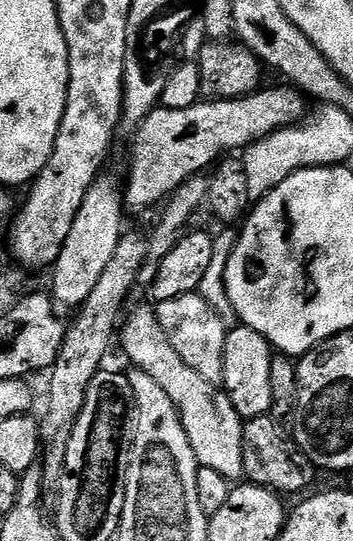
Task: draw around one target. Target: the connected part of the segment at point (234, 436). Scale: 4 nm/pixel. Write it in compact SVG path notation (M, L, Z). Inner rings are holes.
M153 306L132 307L129 308L120 327L120 347L122 343L123 353L134 362L133 366L137 370L148 373L148 377L152 377L152 381L156 381L156 385L160 385L160 389L164 389L164 393L168 393L168 397L172 397L172 405L176 405L176 409L180 413L184 433L188 433L188 445L192 445L192 453L196 453L198 466L212 469L215 473L220 473L220 477L231 481L241 480L246 474L244 437L242 436L244 420L236 413L230 396L212 381L204 381L204 377L200 377L200 373L196 373L196 369L188 369L184 357L180 357L180 353L176 353L176 345L172 345L172 341L168 341L168 333L164 333L164 325L160 325L157 310Z

